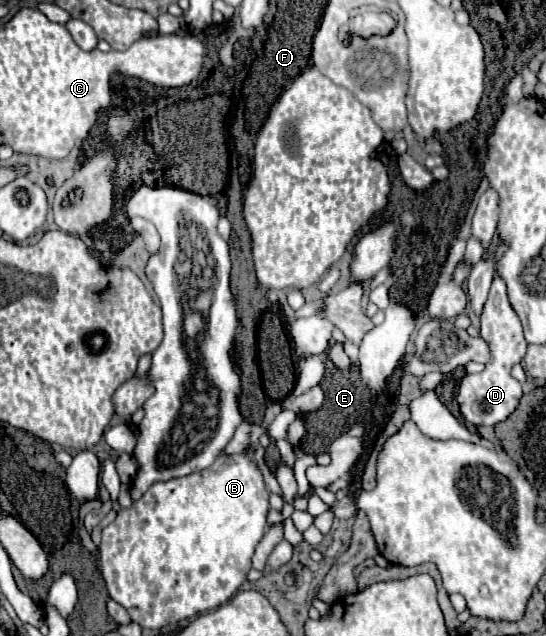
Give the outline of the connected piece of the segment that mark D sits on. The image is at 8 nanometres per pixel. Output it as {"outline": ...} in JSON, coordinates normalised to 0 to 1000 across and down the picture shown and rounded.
{"outline":[[[905,434],[894,472],[879,494],[879,528],[897,541],[901,563],[890,572],[890,579],[879,588],[857,588],[846,594],[835,629],[842,635],[846,654],[868,667],[868,670],[905,670],[919,660],[927,660],[949,638],[956,626],[956,607],[934,591],[934,579],[952,569],[963,557],[963,535],[956,528],[956,509],[938,487],[930,469],[927,469],[927,447],[919,434]]]}

